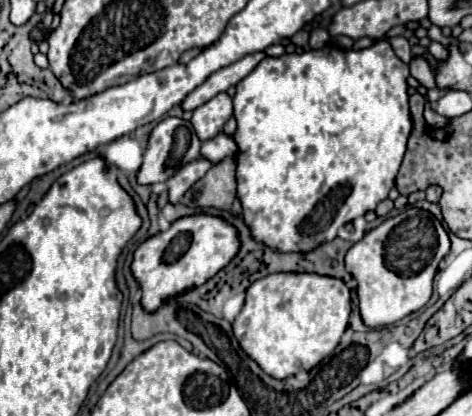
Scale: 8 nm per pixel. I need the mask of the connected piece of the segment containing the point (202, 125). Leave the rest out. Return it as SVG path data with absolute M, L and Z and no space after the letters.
M218 93L210 101L194 109L190 123L200 141L206 141L216 137L230 117L232 117L232 99L226 93Z

